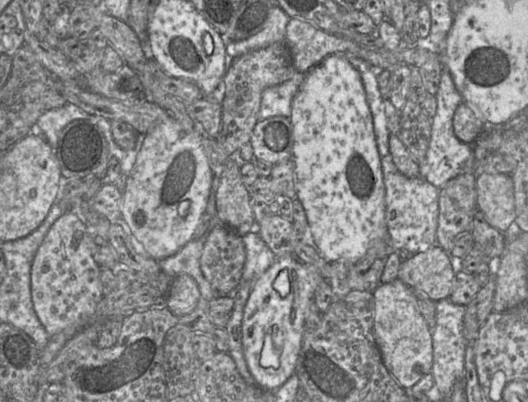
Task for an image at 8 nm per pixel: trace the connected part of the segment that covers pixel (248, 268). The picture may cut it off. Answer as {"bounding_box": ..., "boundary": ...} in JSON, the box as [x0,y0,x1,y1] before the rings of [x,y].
{"bounding_box":[242,229,276,281],"boundary":[[[254,229],[242,236],[245,247],[245,263],[242,281],[255,281],[275,261],[276,256]]]}

